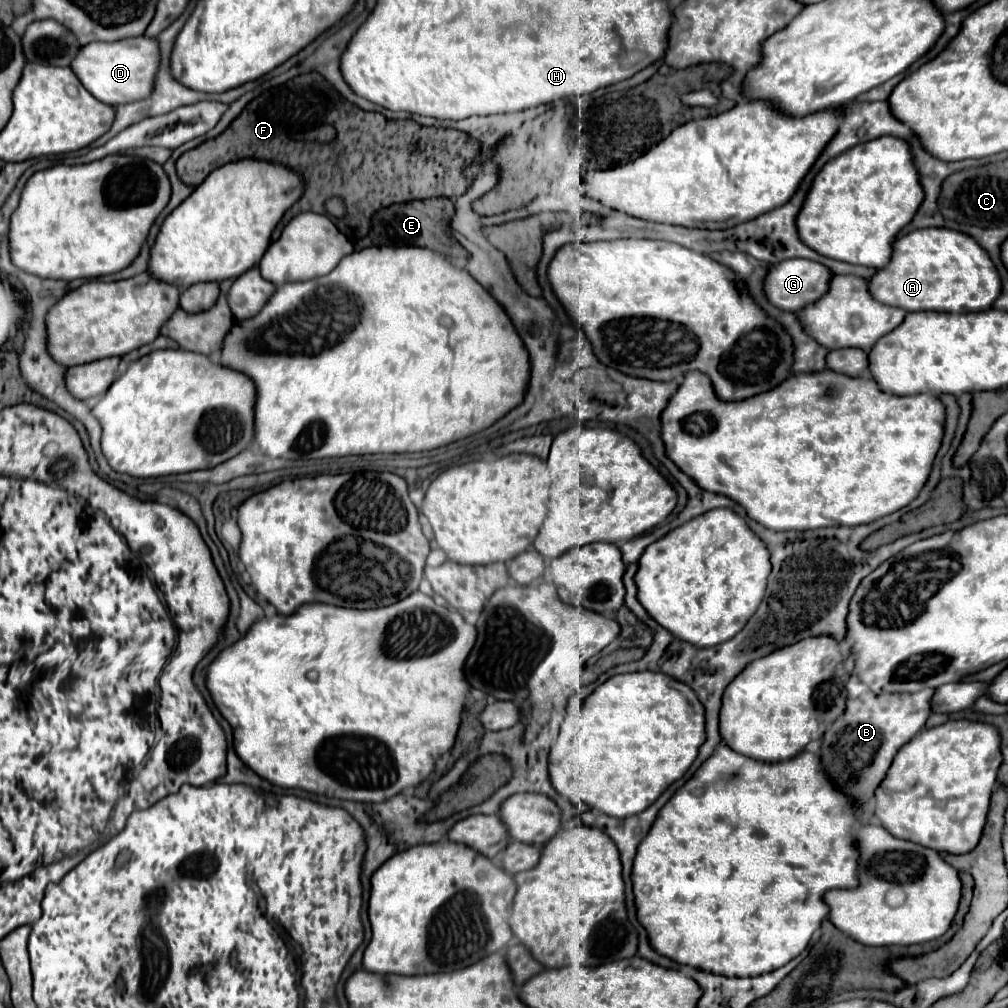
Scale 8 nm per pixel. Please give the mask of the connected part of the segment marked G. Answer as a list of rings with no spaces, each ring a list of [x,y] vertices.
[[[783,260],[777,266],[771,266],[769,276],[765,278],[765,292],[767,292],[767,298],[771,300],[773,306],[777,306],[781,310],[789,310],[789,312],[799,312],[807,304],[813,304],[827,294],[831,278],[833,278],[833,272],[819,262]]]

